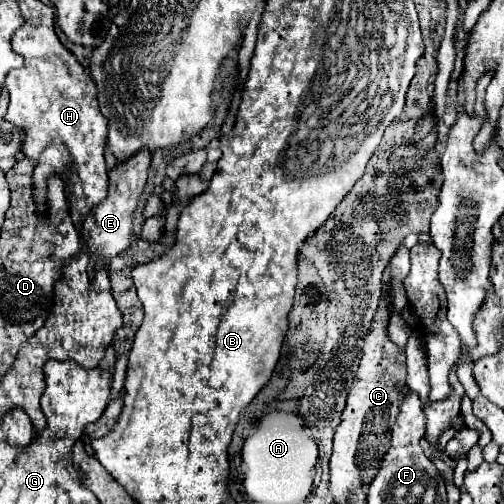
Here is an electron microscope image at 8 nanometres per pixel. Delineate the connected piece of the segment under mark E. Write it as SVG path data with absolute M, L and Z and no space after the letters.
M141 149L131 159L115 163L115 167L109 171L109 193L107 193L107 197L83 221L83 229L89 233L93 245L97 247L97 255L101 259L111 259L129 247L133 211L137 207L139 195L143 193L149 163L151 163L151 151L149 149Z

